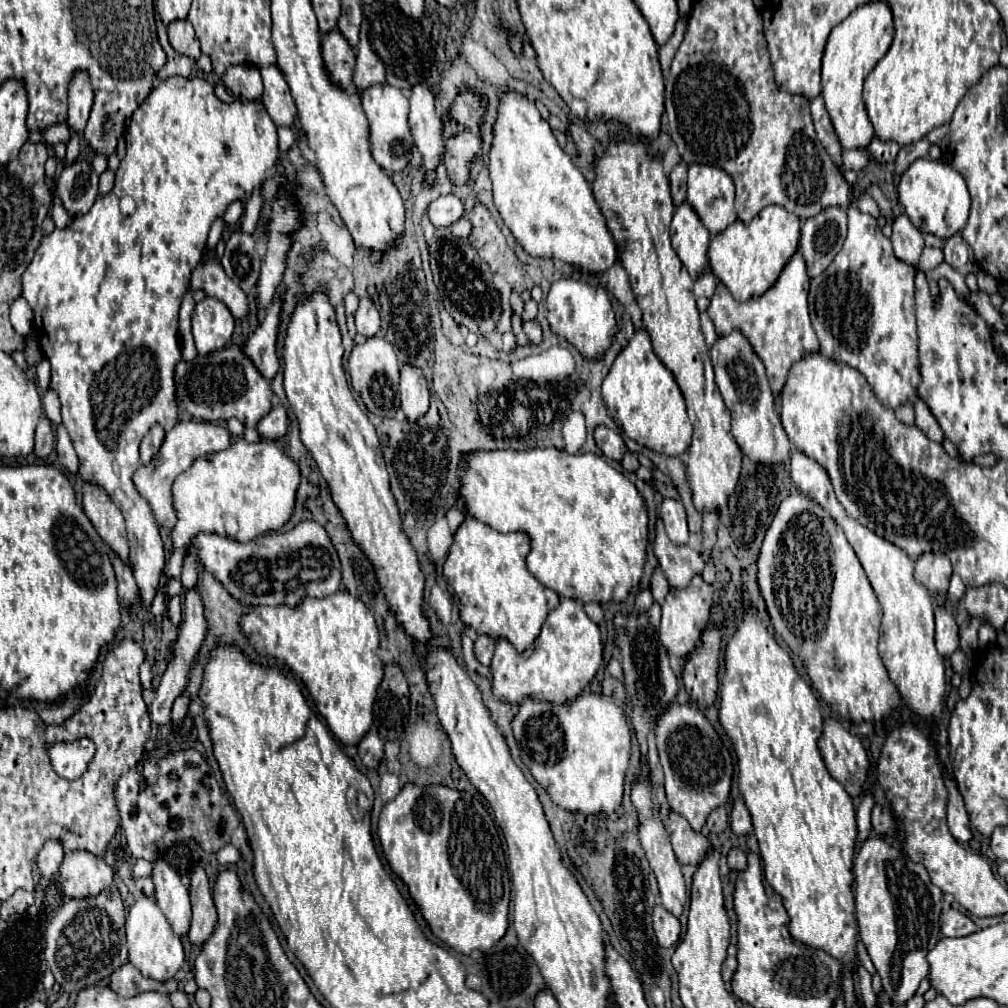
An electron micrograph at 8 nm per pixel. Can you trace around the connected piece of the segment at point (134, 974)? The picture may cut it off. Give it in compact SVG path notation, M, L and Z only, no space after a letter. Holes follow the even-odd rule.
M130 962L122 964L120 968L116 968L116 972L110 976L110 988L120 994L122 998L130 998L130 996L136 996L140 992L146 991L158 991L161 993L169 994L176 989L176 981L171 979L164 982L158 982L150 980L150 978L144 978ZM165 985L169 987L166 988Z

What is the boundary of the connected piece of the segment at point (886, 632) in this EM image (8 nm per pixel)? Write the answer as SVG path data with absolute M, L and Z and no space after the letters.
M792 452L792 482L816 502L842 526L850 546L860 558L864 572L878 596L882 606L882 628L880 628L880 658L888 670L888 676L896 684L902 700L910 706L912 714L920 720L933 724L942 715L942 700L945 700L946 678L942 656L934 646L934 606L930 592L914 580L914 562L908 554L886 538L874 534L870 528L850 518L844 506L838 502L828 472L810 456Z

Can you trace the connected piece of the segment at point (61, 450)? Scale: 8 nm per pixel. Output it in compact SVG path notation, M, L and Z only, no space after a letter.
M64 426L56 428L56 452L58 452L60 464L70 474L76 474L78 472L78 456L76 456L76 450L74 450L74 446L70 442L70 436L68 436L68 432L66 432Z

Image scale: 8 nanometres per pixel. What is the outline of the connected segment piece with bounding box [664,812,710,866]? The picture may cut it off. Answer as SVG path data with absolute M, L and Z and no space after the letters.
M668 812L666 820L664 820L664 828L670 836L672 850L680 864L696 866L704 860L706 850L710 848L710 842L706 840L706 836L692 832L692 828L688 826L688 822L682 816L678 816L676 812Z

